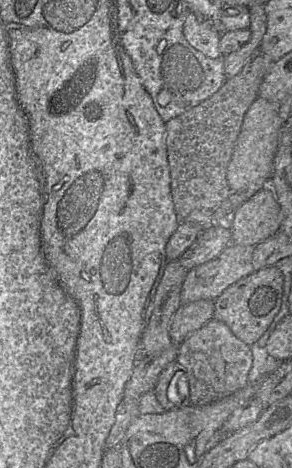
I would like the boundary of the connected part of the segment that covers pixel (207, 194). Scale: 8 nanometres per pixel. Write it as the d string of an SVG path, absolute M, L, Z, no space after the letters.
M257 50L242 70L226 79L209 99L165 123L171 197L180 222L185 221L193 211L213 211L229 197L231 190L226 173L233 147L244 115L258 97L260 85L271 63Z

